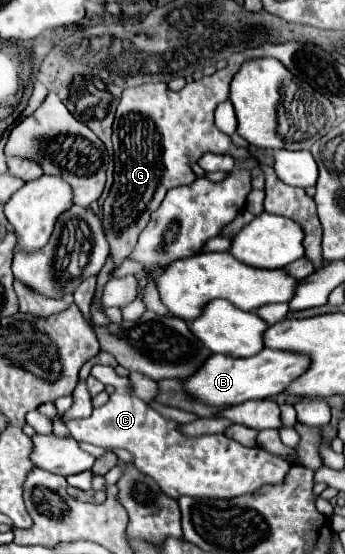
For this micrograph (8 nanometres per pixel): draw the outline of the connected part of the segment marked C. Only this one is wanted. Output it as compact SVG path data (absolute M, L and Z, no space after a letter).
M94 366L91 374L104 384L112 384L115 388L114 394L110 394L108 404L96 408L92 412L92 416L82 418L82 420L68 420L64 423L70 430L70 436L78 442L86 442L86 444L94 444L94 446L104 446L104 448L124 448L128 452L132 452L134 456L134 466L144 472L146 476L150 476L164 494L172 496L172 498L180 498L180 496L204 496L204 498L234 498L240 494L248 494L258 490L264 484L278 484L284 480L286 472L288 472L288 462L284 462L278 456L272 456L268 452L264 452L262 448L246 448L230 438L226 438L224 434L206 434L200 438L186 438L178 432L178 424L164 420L154 408L150 408L146 402L142 402L140 398L136 398L130 390L128 390L128 378L120 378L114 368L110 366Z

